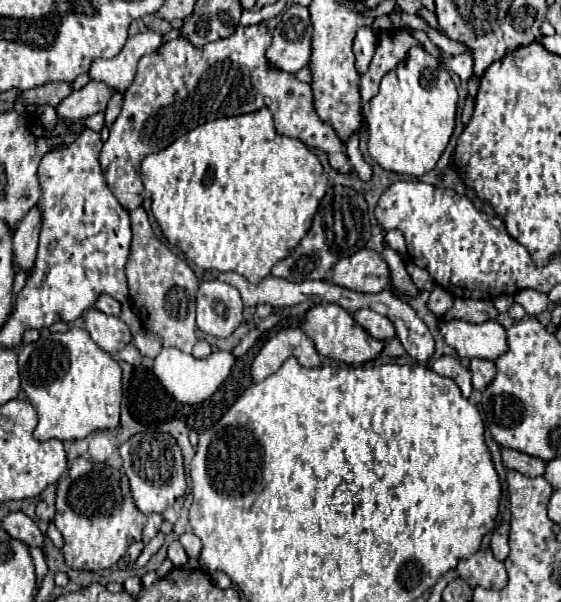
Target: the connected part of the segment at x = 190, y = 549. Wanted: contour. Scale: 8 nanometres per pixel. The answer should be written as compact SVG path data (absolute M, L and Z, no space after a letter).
M185 533L185 535L181 535L179 537L179 541L181 541L181 545L183 545L183 549L187 551L187 555L189 557L199 557L199 551L201 551L201 541L193 535L193 533Z

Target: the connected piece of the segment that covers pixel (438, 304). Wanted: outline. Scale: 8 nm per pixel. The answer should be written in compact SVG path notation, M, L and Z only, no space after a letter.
M437 285L437 287L433 289L433 293L431 293L431 297L429 297L427 305L429 305L429 309L431 309L437 317L445 315L445 313L449 311L449 305L451 305L449 291L445 291L445 289L441 289L441 287Z

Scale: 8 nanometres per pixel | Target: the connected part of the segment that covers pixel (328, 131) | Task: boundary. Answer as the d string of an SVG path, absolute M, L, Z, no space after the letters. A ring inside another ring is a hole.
M259 23L251 27L239 25L233 35L199 49L187 37L177 37L167 41L155 53L141 57L137 75L123 95L123 109L113 123L99 157L109 189L127 211L133 211L143 203L139 165L149 153L169 147L177 137L205 121L255 113L263 107L273 113L277 133L295 137L309 149L327 153L329 165L335 171L345 175L353 173L343 141L315 111L311 85L301 83L293 73L273 67L265 57L269 45L271 31Z

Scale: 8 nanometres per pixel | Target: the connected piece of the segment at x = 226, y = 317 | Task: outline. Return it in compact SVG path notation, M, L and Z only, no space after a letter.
M203 281L197 291L197 327L205 335L229 337L243 321L237 289L221 281Z

